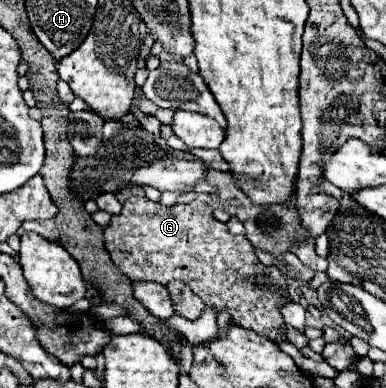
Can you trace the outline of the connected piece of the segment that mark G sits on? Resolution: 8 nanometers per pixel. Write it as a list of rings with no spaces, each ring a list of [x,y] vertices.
[[[131,196],[119,216],[111,218],[111,224],[105,228],[107,252],[113,264],[129,278],[129,280],[153,280],[159,284],[167,284],[171,280],[181,280],[191,286],[191,290],[205,302],[205,306],[213,306],[217,310],[227,308],[231,312],[231,320],[241,324],[247,330],[259,332],[269,340],[285,338],[283,332],[283,316],[279,308],[289,302],[287,280],[275,266],[265,266],[253,252],[251,242],[241,236],[231,236],[227,226],[213,218],[213,210],[203,200],[195,200],[189,204],[163,206],[151,202],[145,196]]]

